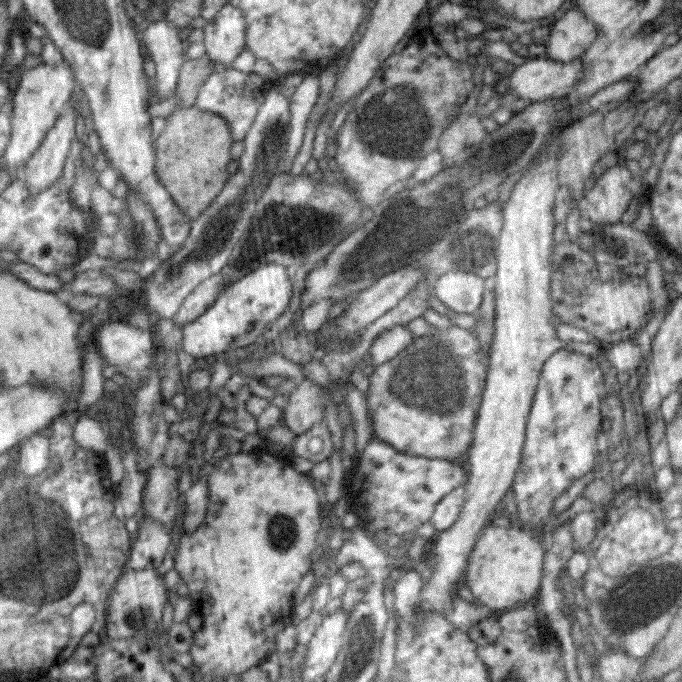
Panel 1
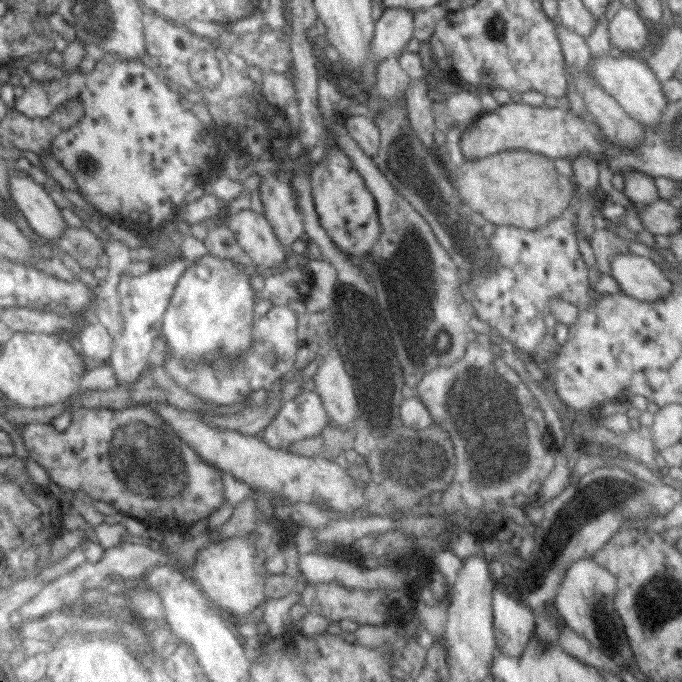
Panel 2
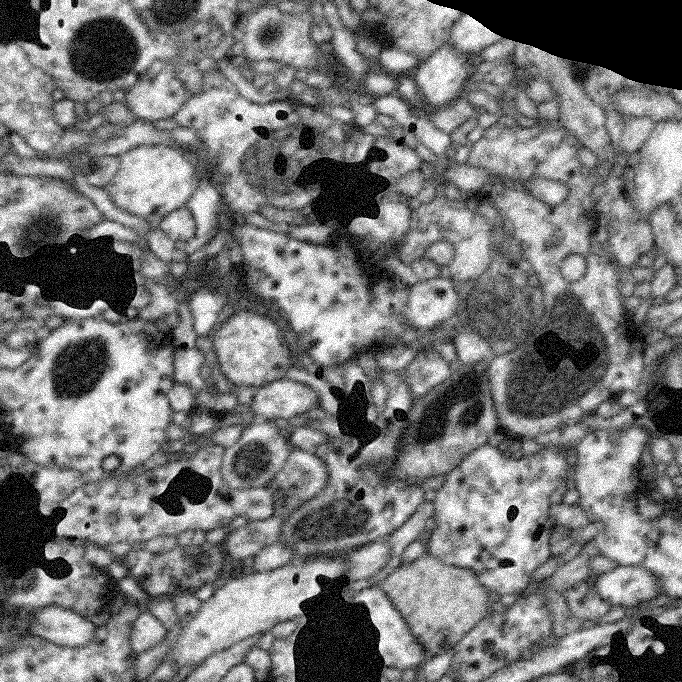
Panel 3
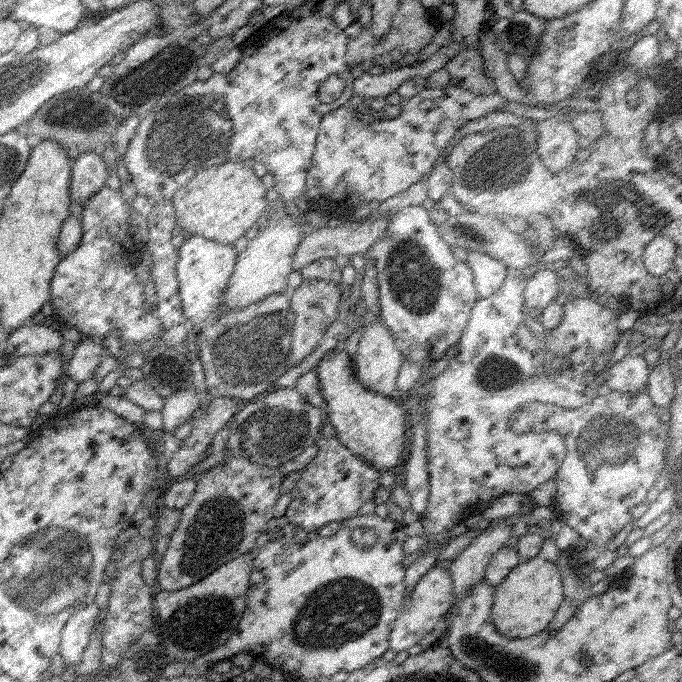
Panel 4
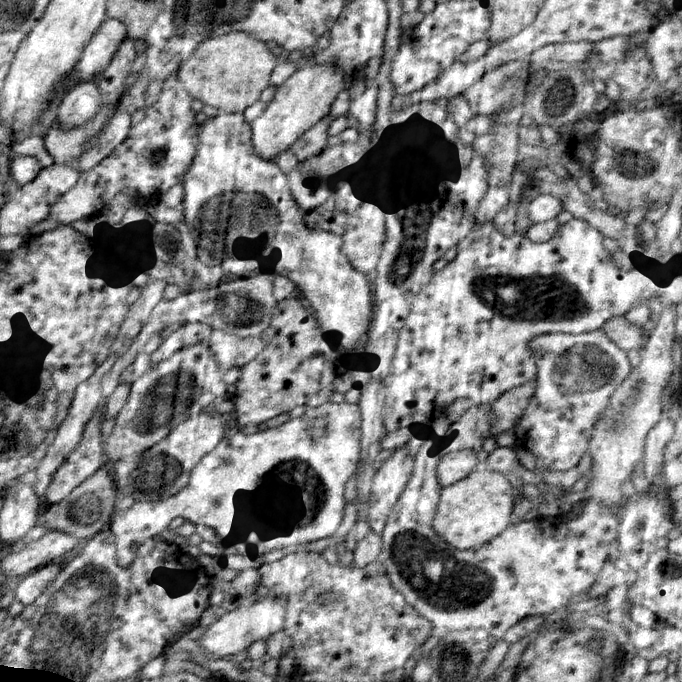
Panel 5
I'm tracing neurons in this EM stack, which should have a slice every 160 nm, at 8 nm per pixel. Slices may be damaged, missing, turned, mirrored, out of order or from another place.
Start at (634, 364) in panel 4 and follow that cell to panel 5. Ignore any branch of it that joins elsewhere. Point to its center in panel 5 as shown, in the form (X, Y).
(628, 337)

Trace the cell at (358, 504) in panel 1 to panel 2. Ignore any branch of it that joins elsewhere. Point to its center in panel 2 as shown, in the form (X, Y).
(144, 299)

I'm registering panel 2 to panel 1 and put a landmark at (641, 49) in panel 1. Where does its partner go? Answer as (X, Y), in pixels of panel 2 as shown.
(477, 658)

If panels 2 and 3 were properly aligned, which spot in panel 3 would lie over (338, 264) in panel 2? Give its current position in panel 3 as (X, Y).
(333, 431)

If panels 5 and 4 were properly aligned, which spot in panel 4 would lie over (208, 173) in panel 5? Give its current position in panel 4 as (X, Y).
(209, 306)

